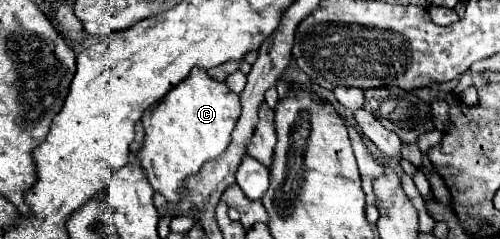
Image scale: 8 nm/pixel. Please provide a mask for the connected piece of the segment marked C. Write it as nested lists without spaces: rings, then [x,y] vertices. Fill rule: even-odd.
[[[192,69],[190,75],[168,91],[154,107],[144,111],[142,125],[146,141],[138,159],[150,185],[168,201],[186,199],[186,179],[196,175],[206,161],[216,159],[232,143],[232,131],[240,117],[240,99],[236,93],[220,93],[220,81],[208,77],[204,69]]]

